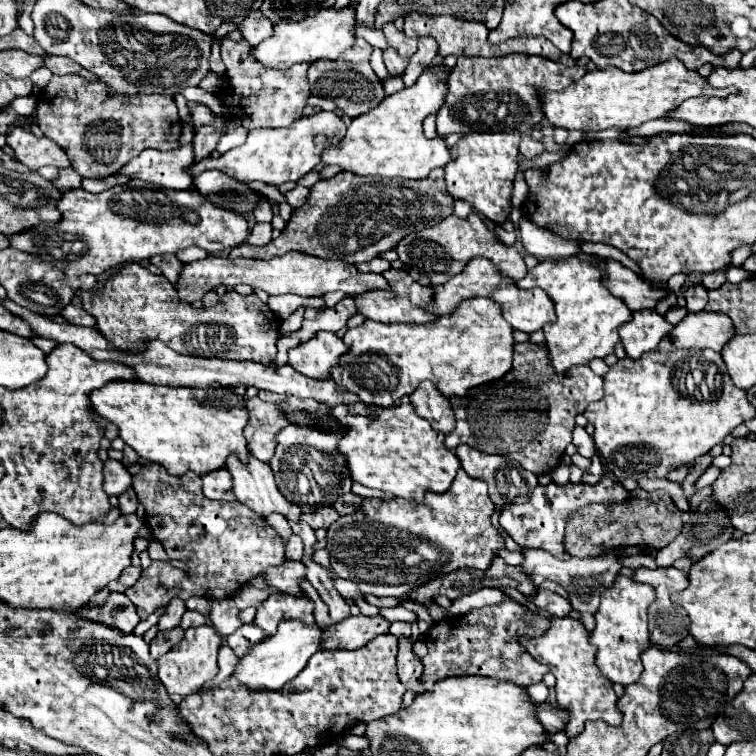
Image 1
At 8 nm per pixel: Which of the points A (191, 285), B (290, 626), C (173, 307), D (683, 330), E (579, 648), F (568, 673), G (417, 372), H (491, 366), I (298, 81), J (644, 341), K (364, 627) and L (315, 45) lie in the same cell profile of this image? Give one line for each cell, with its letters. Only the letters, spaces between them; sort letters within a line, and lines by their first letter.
A
B
C
D
E F
G H
I
J
K
L

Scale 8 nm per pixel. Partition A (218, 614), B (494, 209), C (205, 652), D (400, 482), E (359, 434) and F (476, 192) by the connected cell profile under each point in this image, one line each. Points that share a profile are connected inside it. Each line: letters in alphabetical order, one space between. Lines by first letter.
A
B F
C
D E

